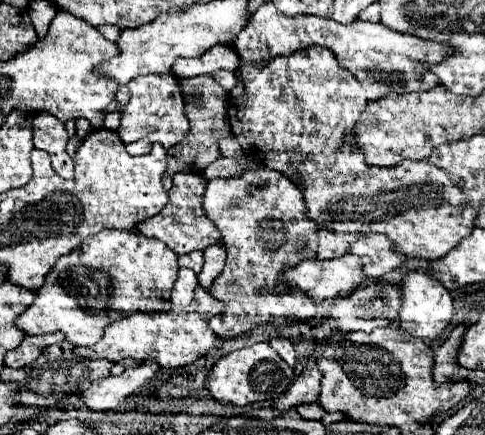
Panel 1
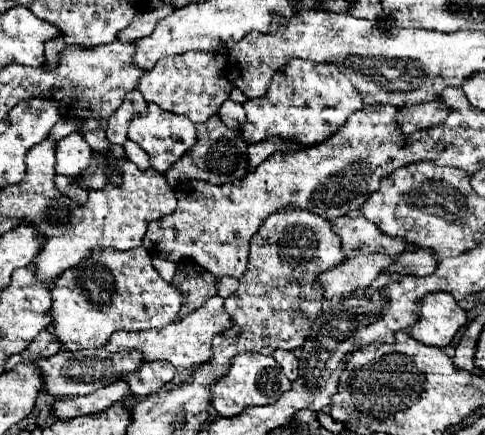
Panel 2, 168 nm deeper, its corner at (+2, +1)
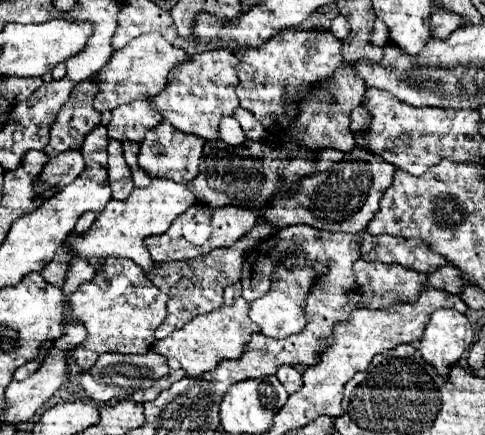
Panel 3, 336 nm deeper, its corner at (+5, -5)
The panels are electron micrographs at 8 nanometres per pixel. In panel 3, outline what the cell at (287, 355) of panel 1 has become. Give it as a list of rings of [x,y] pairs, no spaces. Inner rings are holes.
[[[280,366],[278,372],[276,372],[276,376],[278,376],[278,380],[284,384],[284,388],[286,388],[288,394],[300,390],[300,386],[302,386],[302,376],[300,376],[300,372],[296,372],[296,368],[292,368],[292,366]]]

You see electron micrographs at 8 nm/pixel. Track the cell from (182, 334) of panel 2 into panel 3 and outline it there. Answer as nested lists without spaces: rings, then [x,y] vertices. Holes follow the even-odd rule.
[[[238,298],[232,306],[220,306],[216,312],[192,318],[184,328],[172,332],[168,338],[156,340],[152,350],[168,360],[170,370],[182,368],[188,376],[200,376],[212,370],[220,360],[238,358],[244,352],[244,344],[250,340],[252,332],[260,332],[260,328],[256,328],[256,324],[248,318],[248,302]]]

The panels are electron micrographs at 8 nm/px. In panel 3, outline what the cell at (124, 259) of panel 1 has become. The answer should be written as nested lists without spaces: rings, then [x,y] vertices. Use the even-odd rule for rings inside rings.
[[[108,256],[108,260],[104,260],[104,264],[98,268],[96,276],[92,280],[80,284],[78,290],[74,294],[70,294],[72,318],[76,322],[84,324],[84,328],[88,332],[86,342],[82,342],[80,346],[76,346],[72,350],[72,358],[76,360],[76,364],[82,370],[88,370],[102,352],[120,352],[120,354],[144,354],[144,352],[148,352],[148,348],[154,342],[154,330],[166,318],[166,300],[168,300],[168,296],[164,292],[160,292],[150,282],[150,278],[144,274],[144,270],[138,264],[132,264],[132,260]]]

